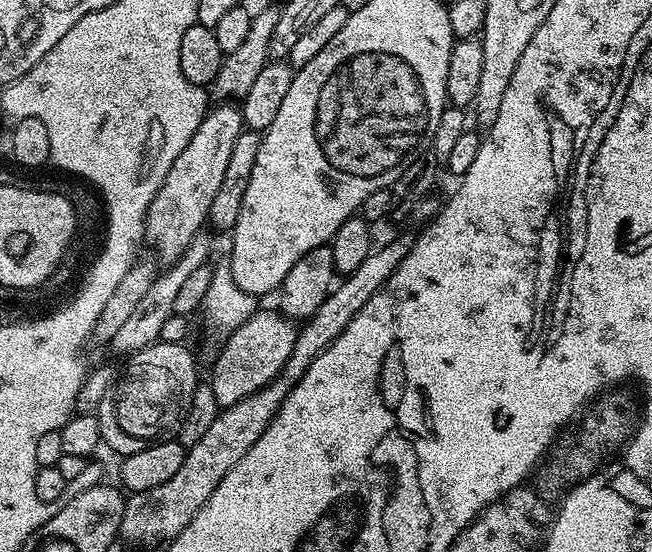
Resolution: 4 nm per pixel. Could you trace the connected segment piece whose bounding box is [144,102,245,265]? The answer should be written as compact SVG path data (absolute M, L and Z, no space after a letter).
M232 102L217 103L205 112L198 130L194 130L194 138L186 142L186 150L174 158L174 166L170 166L170 174L166 174L158 194L154 194L154 202L150 202L144 219L144 240L156 248L155 255L161 261L164 259L165 265L174 263L193 238L201 235L200 227L208 224L210 206L218 194L218 186L222 186L234 142L238 142L238 134L243 131L243 111Z

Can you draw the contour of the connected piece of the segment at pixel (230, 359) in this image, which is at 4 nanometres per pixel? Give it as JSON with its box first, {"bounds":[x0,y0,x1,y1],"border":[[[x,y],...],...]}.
{"bounds":[210,310,297,409],"border":[[[257,310],[242,322],[242,326],[238,326],[238,330],[228,333],[212,364],[210,377],[214,398],[218,398],[221,409],[242,402],[242,398],[262,390],[280,375],[282,366],[286,366],[286,358],[290,358],[290,350],[294,350],[297,331],[297,325],[279,311]]]}

